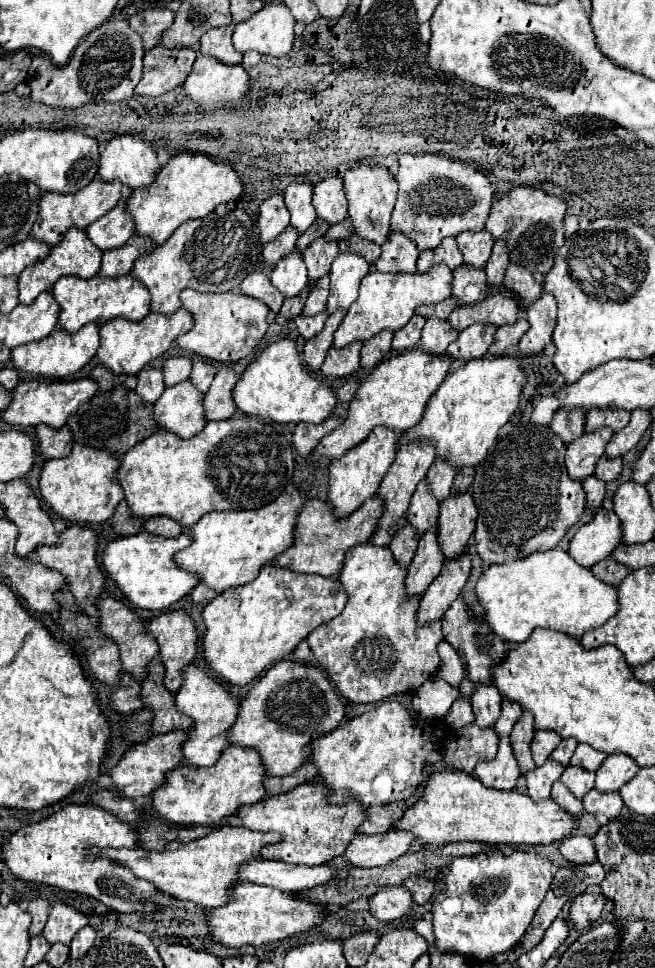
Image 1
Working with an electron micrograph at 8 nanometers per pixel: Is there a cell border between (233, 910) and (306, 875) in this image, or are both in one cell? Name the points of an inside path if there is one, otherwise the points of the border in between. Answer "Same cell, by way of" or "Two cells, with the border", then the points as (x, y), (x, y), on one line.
Two cells, with the border (238, 881), (252, 882), (253, 884), (270, 886), (271, 888), (276, 888), (287, 892), (294, 892), (295, 894)

